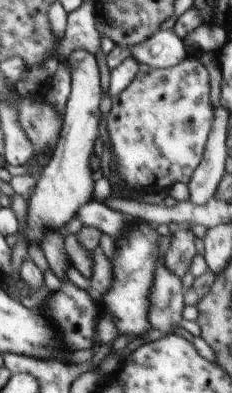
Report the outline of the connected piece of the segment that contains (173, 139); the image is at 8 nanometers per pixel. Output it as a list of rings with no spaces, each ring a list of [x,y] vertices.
[[[188,56],[185,61],[178,63],[174,68],[157,69],[145,64],[139,64],[138,72],[135,79],[129,84],[129,87],[121,92],[118,101],[113,101],[111,111],[107,115],[108,132],[110,135],[111,149],[113,153],[113,161],[118,164],[118,175],[124,180],[123,184],[135,192],[151,192],[153,190],[161,190],[161,188],[169,189],[176,183],[190,182],[195,170],[199,167],[204,156],[204,149],[214,120],[214,107],[210,100],[210,77],[205,66],[196,57]]]

